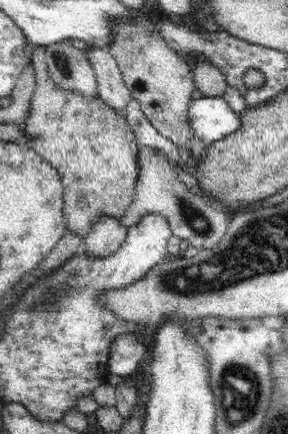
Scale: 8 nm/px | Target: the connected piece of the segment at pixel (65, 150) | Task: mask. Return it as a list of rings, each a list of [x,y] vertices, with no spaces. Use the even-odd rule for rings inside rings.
[[[34,46],[32,52],[36,89],[24,119],[25,129],[22,131],[27,135],[27,141],[23,145],[40,155],[58,173],[64,189],[66,229],[83,241],[100,217],[121,218],[131,205],[138,174],[139,141],[127,122],[126,114],[113,110],[99,96],[88,99],[53,81],[45,49],[46,46]]]

